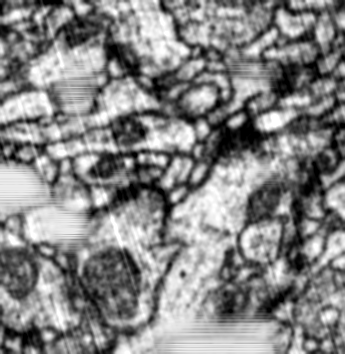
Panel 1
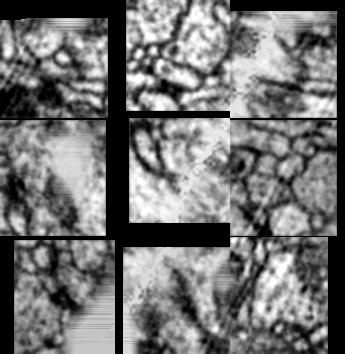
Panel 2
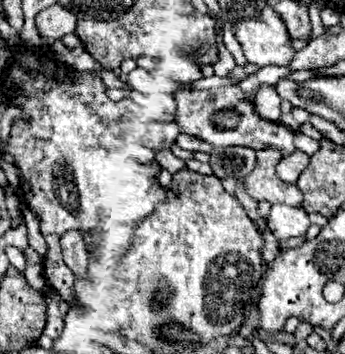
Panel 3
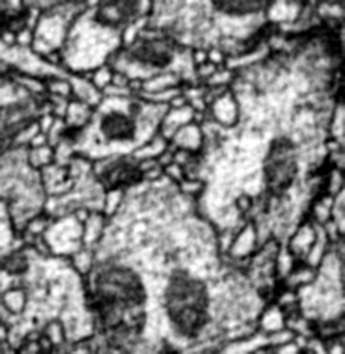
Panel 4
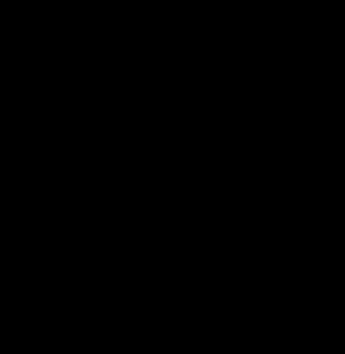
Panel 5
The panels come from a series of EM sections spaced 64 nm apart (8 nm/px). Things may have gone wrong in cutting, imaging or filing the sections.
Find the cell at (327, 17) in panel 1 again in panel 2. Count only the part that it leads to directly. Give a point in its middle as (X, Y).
(7, 36)

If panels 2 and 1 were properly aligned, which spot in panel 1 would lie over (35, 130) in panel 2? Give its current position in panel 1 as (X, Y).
(296, 121)

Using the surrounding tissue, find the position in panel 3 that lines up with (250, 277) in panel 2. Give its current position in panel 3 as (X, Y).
(264, 274)

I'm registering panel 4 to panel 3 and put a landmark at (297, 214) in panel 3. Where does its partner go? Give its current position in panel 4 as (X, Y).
(48, 223)

